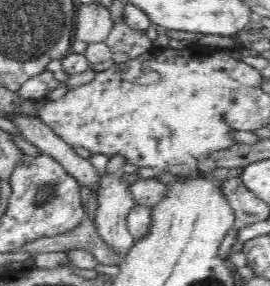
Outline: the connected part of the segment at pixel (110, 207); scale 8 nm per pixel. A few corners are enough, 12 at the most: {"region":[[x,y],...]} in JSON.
{"region":[[124,172],[102,175],[96,231],[116,253],[136,243],[127,215],[137,202]]}

